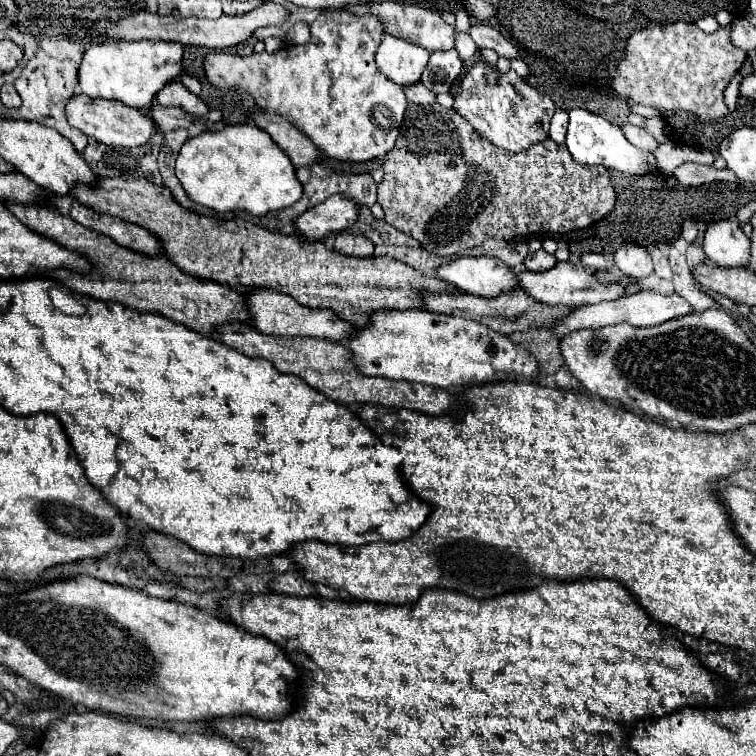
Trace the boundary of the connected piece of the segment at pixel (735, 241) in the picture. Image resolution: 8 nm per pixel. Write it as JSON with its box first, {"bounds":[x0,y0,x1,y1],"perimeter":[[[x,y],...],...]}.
{"bounds":[703,221,749,267],"perimeter":[[[713,221],[705,229],[703,251],[713,265],[745,267],[749,261],[749,237],[737,221]]]}

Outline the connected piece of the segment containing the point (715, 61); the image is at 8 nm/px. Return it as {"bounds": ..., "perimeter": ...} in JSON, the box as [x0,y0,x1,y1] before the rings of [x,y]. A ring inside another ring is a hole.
{"bounds":[611,23,745,123],"perimeter":[[[693,23],[655,25],[635,31],[625,47],[623,61],[611,73],[611,89],[623,97],[641,105],[661,111],[687,111],[697,115],[703,123],[723,119],[729,109],[723,101],[723,91],[731,77],[745,61],[745,51],[729,43],[731,27],[723,27],[711,35],[703,33]]]}

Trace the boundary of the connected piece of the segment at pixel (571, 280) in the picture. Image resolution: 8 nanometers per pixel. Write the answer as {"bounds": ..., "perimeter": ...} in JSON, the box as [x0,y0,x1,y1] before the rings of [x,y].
{"bounds":[517,261,623,307],"perimeter":[[[563,261],[557,263],[553,269],[545,273],[529,273],[521,271],[517,273],[517,283],[521,283],[521,289],[531,295],[533,299],[545,303],[545,305],[573,305],[573,307],[583,307],[589,303],[601,303],[601,301],[615,301],[617,297],[623,295],[623,287],[617,283],[603,285],[599,283],[581,263],[573,261]]]}

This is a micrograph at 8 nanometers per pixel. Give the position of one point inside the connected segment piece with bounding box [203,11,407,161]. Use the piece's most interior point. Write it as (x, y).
(330, 88)

